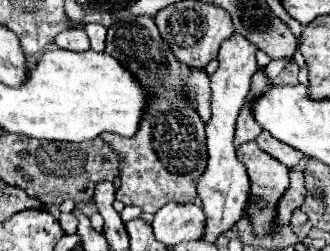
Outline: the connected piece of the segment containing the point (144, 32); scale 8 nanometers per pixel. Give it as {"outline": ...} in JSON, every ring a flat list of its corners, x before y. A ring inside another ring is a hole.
{"outline":[[138,16,132,20,116,20,116,24,112,28,108,28,104,52,116,56,120,60,120,64,128,66,128,70,134,72,134,76,146,88,152,88,152,94,154,94,152,104,148,106,148,112,144,114,144,124,140,124,140,130,136,132,136,136,132,136,132,138,120,138,120,136,112,136,112,134,100,136,108,144,112,144,112,148,116,148,116,152,120,152,120,156,124,158,124,164,120,170,122,186,116,192,116,200,120,200,124,204,134,204,150,214,154,214,168,202,194,202,196,182,198,182,200,174,204,172,208,152,206,152,204,122,196,114,196,108,188,108,188,104,184,104,184,100,180,100,180,96,176,96,176,88,180,88,180,84,184,84,180,78,180,62,176,60,176,56,172,54,168,44,158,36,158,28,150,16]]}

